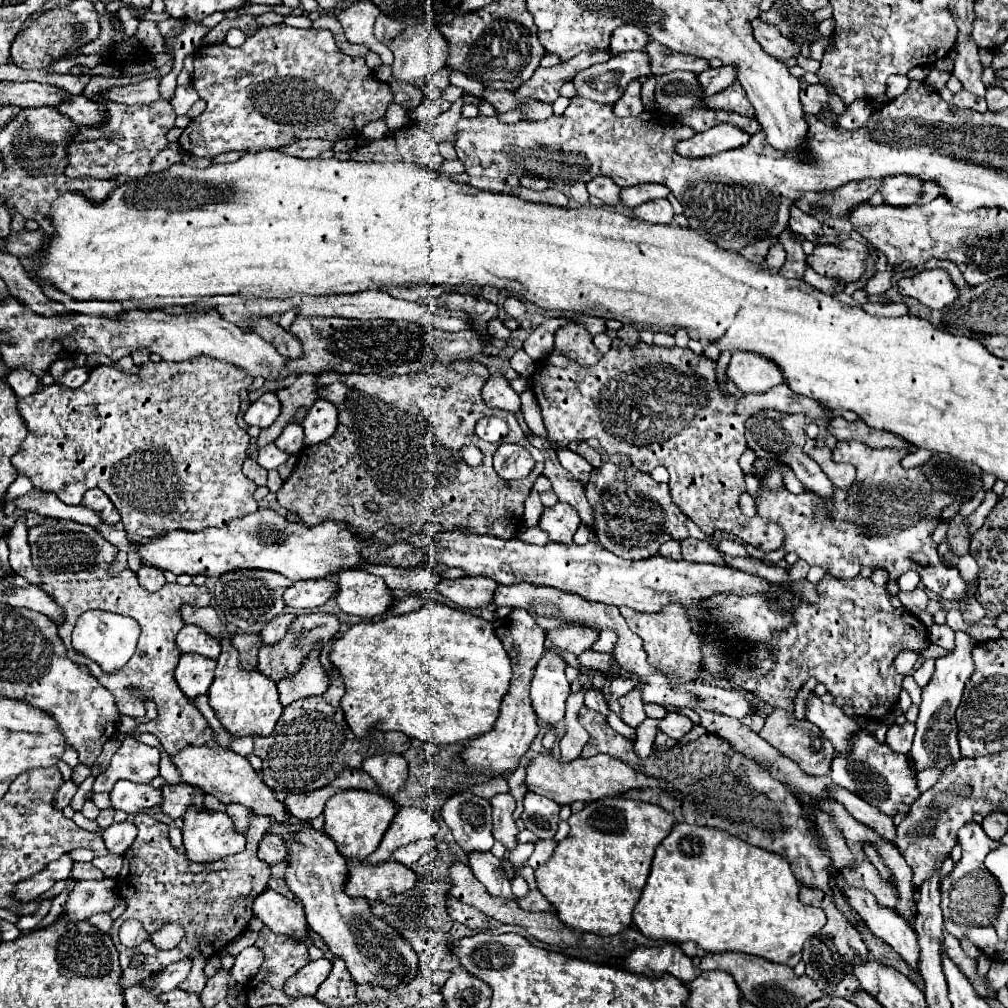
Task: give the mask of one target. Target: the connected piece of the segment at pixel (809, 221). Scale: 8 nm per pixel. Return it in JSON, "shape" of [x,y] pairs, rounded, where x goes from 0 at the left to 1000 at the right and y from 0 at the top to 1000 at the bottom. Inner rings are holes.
{"shape":[[[785,204],[785,216],[783,216],[783,226],[797,234],[803,240],[811,240],[816,234],[816,226],[814,220],[809,214],[803,214],[799,210],[795,210],[791,204]]]}

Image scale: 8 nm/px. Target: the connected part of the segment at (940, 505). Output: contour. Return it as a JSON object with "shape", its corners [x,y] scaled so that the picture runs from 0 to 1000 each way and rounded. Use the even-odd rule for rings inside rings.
{"shape":[[[830,438],[824,456],[842,458],[848,462],[850,472],[844,484],[828,484],[824,496],[811,492],[801,484],[797,490],[775,486],[775,496],[791,496],[791,508],[787,504],[781,504],[777,508],[781,522],[785,526],[789,524],[789,530],[781,528],[779,524],[779,540],[771,548],[759,550],[753,544],[741,542],[743,552],[771,560],[779,554],[779,550],[789,548],[803,562],[814,562],[826,571],[850,571],[856,562],[876,562],[878,565],[882,565],[884,571],[885,578],[881,578],[880,582],[884,591],[891,590],[890,573],[904,563],[914,571],[914,579],[920,585],[928,587],[934,595],[951,597],[951,605],[957,617],[977,613],[977,603],[967,593],[959,593],[961,583],[951,565],[930,554],[930,540],[924,536],[936,504],[949,496],[957,496],[959,492],[934,490],[932,486],[924,484],[922,478],[916,474],[914,462],[902,466],[896,464],[894,454],[904,448],[908,448],[908,442],[868,446],[854,438]],[[908,548],[918,548],[924,560],[920,563],[914,563],[904,558],[902,552]]]}

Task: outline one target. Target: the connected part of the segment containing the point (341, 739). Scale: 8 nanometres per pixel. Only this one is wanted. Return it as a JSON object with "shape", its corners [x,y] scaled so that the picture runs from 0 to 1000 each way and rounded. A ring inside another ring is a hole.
{"shape":[[[330,663],[330,677],[326,679],[324,687],[318,690],[309,690],[291,696],[285,700],[273,720],[273,726],[267,732],[253,730],[253,750],[261,754],[261,776],[271,782],[273,786],[309,786],[328,778],[336,766],[342,762],[360,762],[360,756],[368,750],[368,736],[370,736],[370,750],[372,748],[400,748],[406,742],[406,732],[398,726],[378,728],[372,726],[370,730],[356,734],[344,720],[336,694],[342,688],[340,675]]]}

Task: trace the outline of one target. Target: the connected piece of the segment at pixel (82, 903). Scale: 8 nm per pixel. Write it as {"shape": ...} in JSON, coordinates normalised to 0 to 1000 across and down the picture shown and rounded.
{"shape":[[[105,872],[75,874],[74,883],[64,897],[68,913],[86,913],[98,905],[110,905],[117,889],[115,874]]]}

